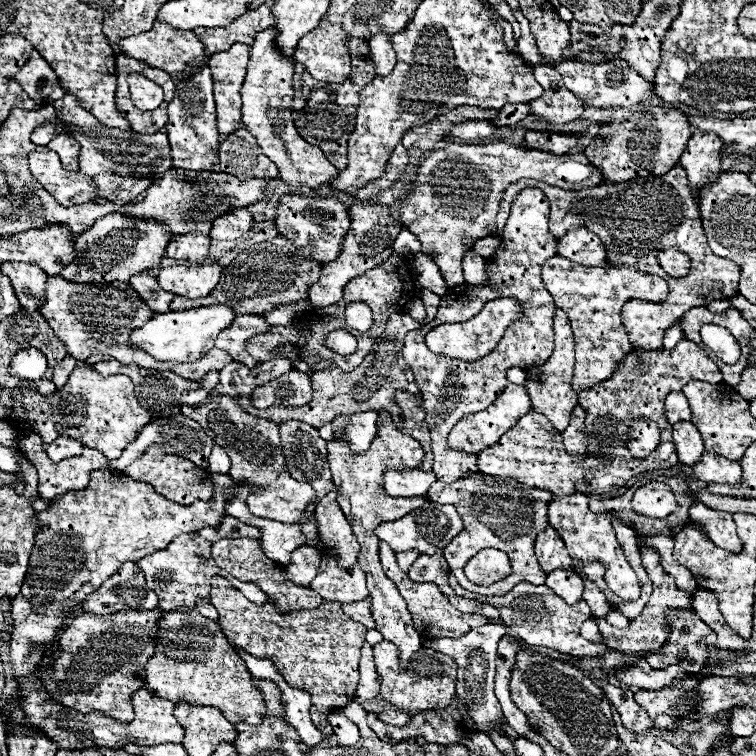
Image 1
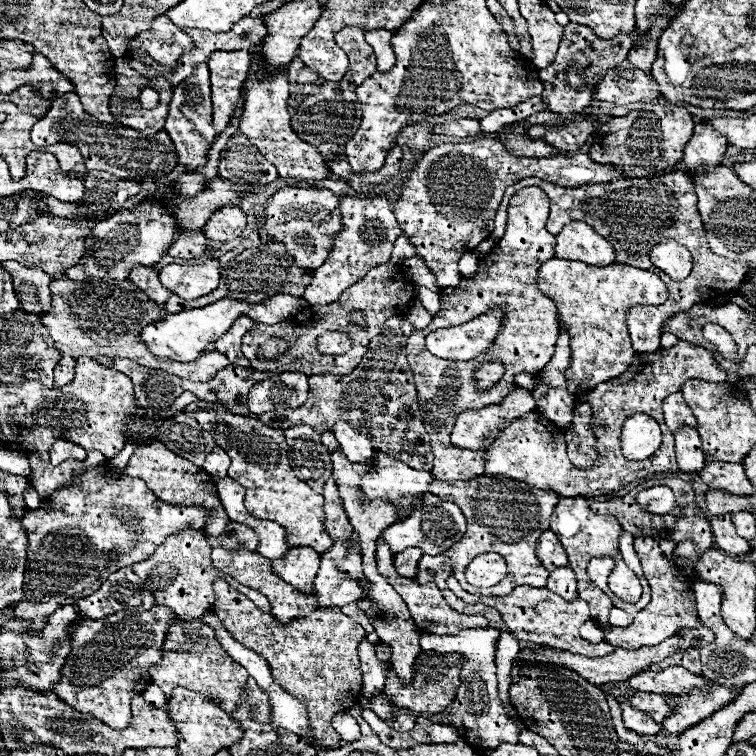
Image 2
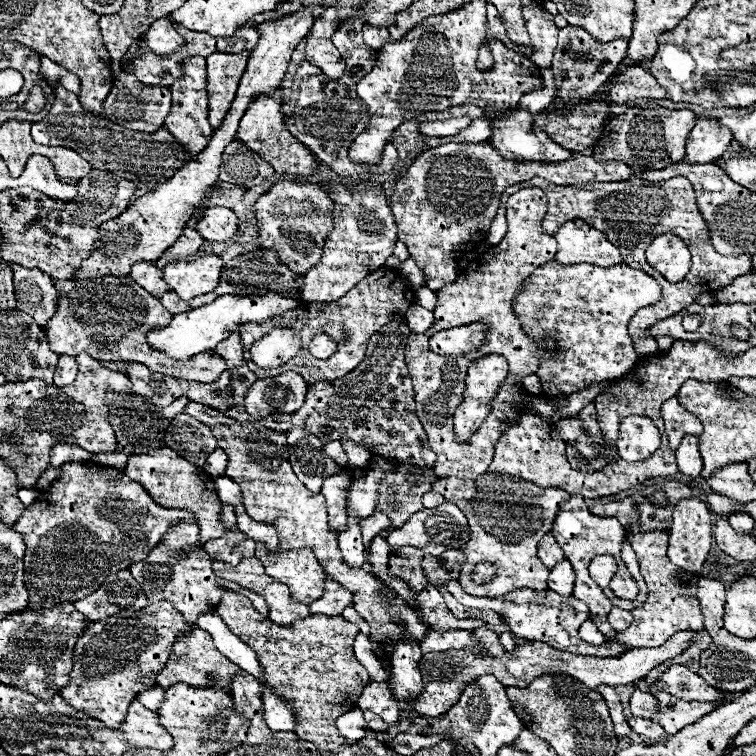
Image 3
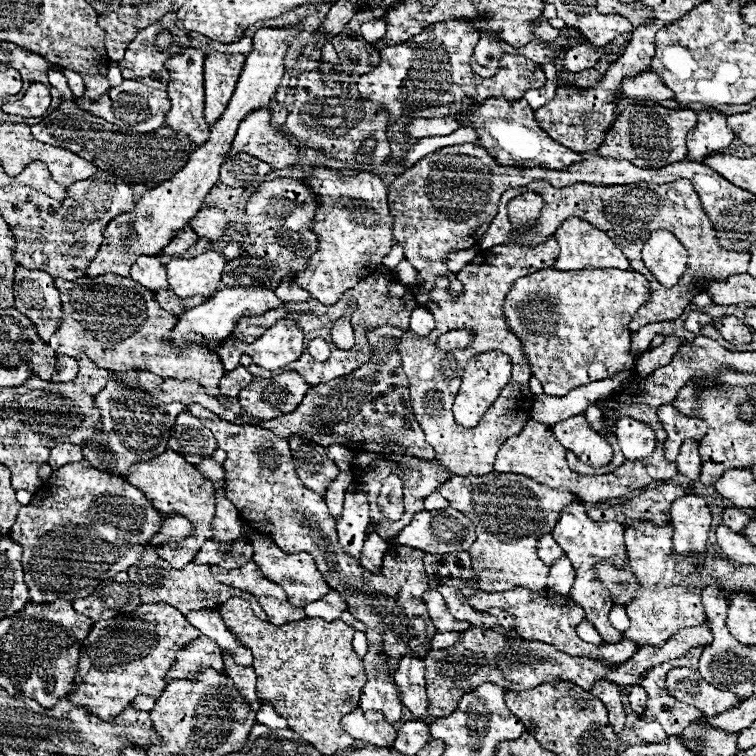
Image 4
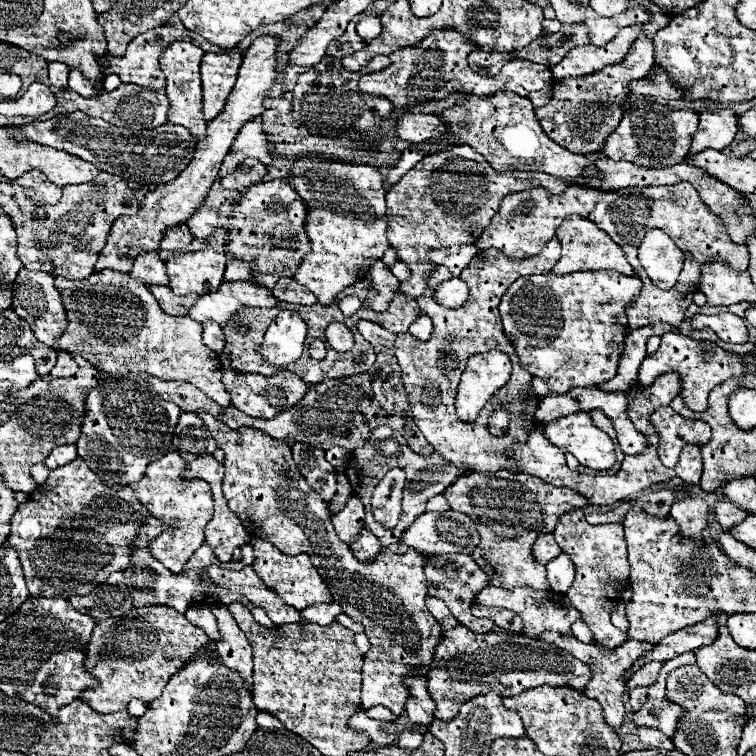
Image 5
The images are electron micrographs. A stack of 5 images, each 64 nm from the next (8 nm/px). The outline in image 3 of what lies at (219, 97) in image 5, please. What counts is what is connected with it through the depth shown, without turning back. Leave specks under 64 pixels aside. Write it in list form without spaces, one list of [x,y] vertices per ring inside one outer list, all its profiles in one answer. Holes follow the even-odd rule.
[[[214,52],[206,56],[208,72],[208,122],[218,128],[226,116],[238,88],[238,80],[246,70],[248,52],[224,54]]]

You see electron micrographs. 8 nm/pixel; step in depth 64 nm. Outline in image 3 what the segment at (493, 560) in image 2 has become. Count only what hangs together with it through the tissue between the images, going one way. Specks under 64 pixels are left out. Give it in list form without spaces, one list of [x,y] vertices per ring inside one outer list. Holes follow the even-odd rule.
[[[482,562],[482,564],[476,564],[472,578],[474,578],[474,582],[488,582],[492,574],[494,574],[494,566],[488,562]]]

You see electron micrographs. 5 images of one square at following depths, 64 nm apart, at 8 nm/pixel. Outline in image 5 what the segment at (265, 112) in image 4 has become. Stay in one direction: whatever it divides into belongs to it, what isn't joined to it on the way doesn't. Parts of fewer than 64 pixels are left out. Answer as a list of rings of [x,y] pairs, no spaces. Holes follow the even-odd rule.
[[[254,118],[254,120],[244,124],[244,128],[240,130],[238,138],[234,140],[228,156],[222,162],[222,168],[218,172],[218,180],[222,176],[232,174],[238,168],[238,164],[242,164],[242,160],[246,160],[246,158],[262,160],[262,164],[270,164],[274,160],[268,154],[268,140],[266,140],[266,136],[262,132],[262,124],[260,122],[262,122],[260,118]]]

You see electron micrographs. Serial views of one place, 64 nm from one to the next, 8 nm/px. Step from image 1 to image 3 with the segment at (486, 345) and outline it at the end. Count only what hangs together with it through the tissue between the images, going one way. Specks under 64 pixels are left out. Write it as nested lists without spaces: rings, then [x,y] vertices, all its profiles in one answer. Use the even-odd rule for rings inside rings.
[[[468,324],[468,326],[442,330],[430,338],[430,350],[442,356],[468,354],[478,346],[482,346],[484,334],[486,334],[484,324]]]

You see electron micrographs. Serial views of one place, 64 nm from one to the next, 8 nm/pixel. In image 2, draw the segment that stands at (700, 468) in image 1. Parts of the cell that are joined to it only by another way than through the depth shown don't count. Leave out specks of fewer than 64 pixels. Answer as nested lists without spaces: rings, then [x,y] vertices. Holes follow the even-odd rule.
[[[708,462],[700,470],[702,482],[706,482],[714,490],[724,490],[736,496],[752,496],[754,488],[744,472],[744,466],[738,462]]]

